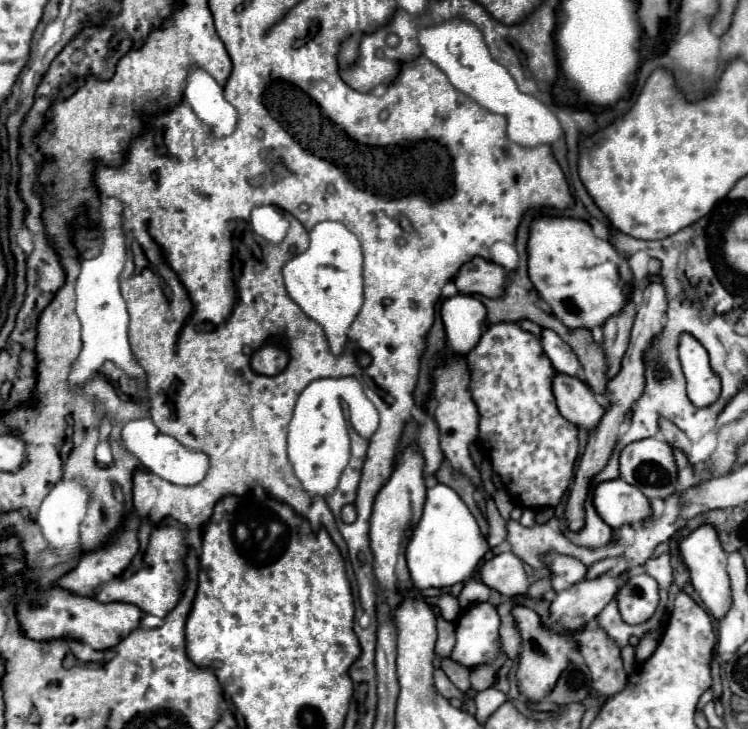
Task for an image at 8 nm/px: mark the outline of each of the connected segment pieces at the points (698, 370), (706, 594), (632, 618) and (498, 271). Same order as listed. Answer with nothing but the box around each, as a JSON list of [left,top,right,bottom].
[[679,334,719,408],[679,524,731,620],[617,574,659,624],[453,258,509,298]]

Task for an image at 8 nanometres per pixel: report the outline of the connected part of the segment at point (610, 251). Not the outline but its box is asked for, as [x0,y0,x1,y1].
[527,216,633,330]

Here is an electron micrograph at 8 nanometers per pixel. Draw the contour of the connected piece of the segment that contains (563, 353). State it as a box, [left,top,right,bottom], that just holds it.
[541,330,579,376]

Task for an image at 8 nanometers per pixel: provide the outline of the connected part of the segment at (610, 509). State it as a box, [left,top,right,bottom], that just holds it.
[593,478,651,528]

